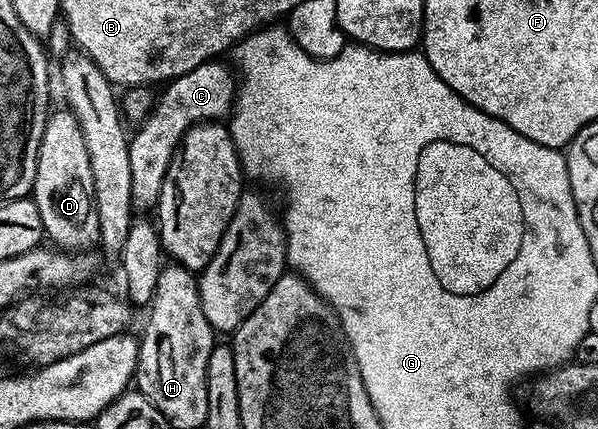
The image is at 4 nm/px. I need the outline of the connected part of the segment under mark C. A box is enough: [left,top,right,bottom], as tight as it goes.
[129,59,237,211]

